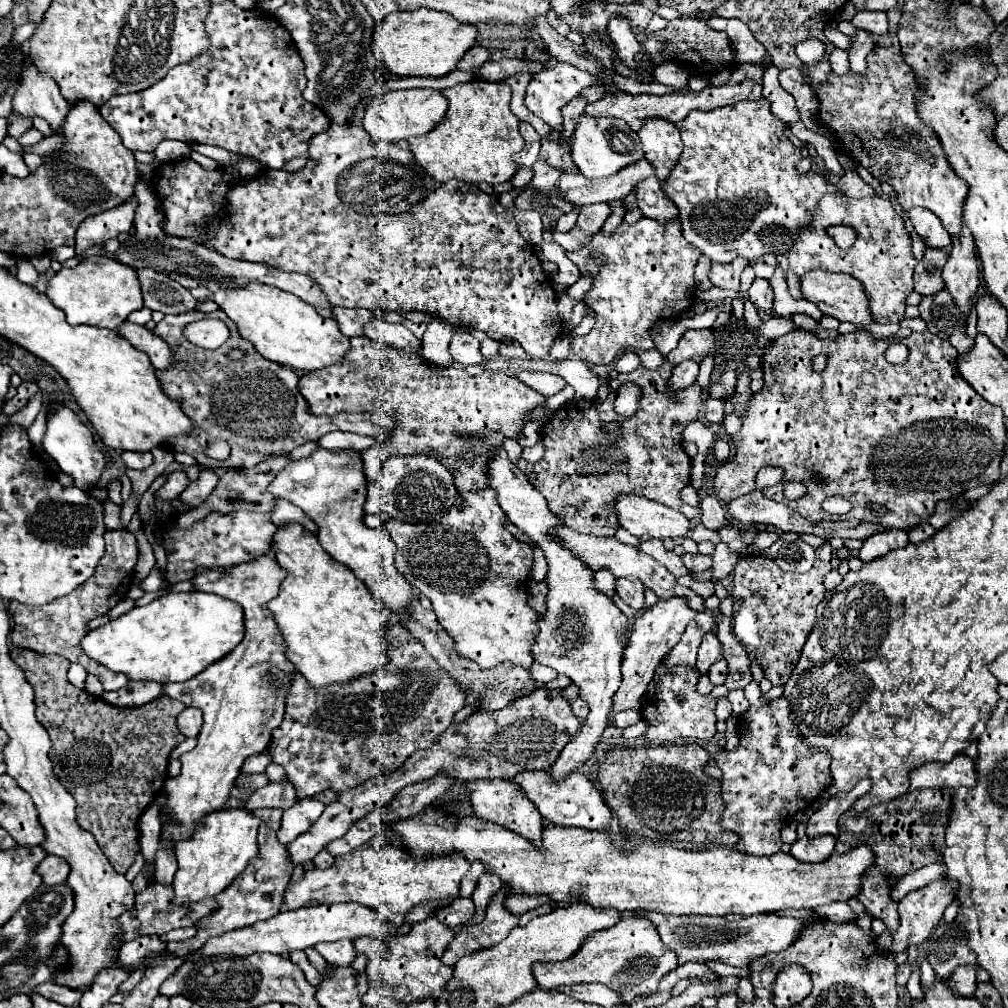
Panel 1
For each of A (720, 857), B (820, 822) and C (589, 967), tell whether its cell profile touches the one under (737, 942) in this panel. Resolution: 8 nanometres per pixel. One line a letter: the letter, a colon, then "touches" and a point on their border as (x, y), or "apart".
A: touches (680, 915)
B: apart
C: touches (660, 936)

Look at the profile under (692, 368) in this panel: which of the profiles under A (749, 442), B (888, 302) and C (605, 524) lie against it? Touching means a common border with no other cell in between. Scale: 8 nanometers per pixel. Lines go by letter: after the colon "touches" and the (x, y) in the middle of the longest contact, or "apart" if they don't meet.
A: apart
B: apart
C: touches (674, 388)

